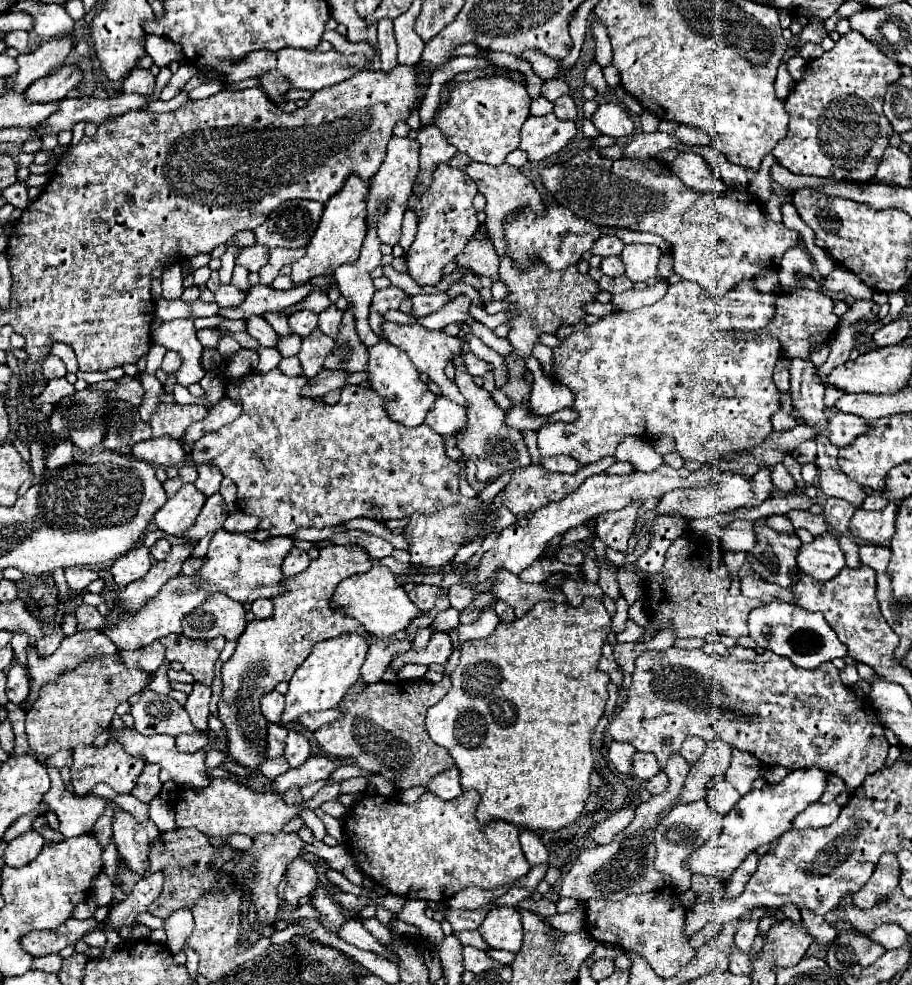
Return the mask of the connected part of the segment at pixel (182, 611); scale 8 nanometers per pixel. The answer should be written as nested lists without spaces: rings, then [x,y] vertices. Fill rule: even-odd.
[[[219,530],[211,540],[207,560],[201,566],[199,574],[187,578],[177,574],[167,582],[151,602],[145,602],[139,610],[119,616],[119,622],[111,626],[105,622],[105,628],[99,632],[107,634],[119,650],[137,650],[139,646],[147,646],[153,640],[159,640],[167,634],[183,634],[183,618],[197,606],[205,602],[215,592],[227,594],[237,602],[255,602],[259,598],[273,598],[285,590],[281,564],[287,552],[293,548],[293,540],[287,536],[271,538],[267,542],[257,542],[247,534],[233,534],[227,530]]]

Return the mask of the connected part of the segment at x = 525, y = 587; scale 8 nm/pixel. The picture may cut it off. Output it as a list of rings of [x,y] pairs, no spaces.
[[[497,570],[497,582],[491,588],[491,592],[497,598],[505,600],[515,610],[517,618],[523,616],[527,610],[531,610],[539,601],[567,602],[561,590],[549,590],[545,582],[527,584],[507,570]]]

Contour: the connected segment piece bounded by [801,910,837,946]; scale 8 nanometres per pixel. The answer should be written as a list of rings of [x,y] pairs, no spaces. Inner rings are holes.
[[[801,910],[801,918],[803,918],[809,934],[817,940],[817,944],[829,946],[835,940],[837,932],[835,932],[833,926],[829,926],[825,922],[825,918],[819,918],[817,914],[811,914],[811,910]]]

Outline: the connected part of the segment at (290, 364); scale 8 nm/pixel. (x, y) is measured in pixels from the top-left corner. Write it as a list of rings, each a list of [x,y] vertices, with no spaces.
[[[291,356],[291,358],[283,358],[279,362],[279,370],[287,376],[303,376],[303,370],[301,370],[301,364],[299,364],[299,358],[297,356]]]

